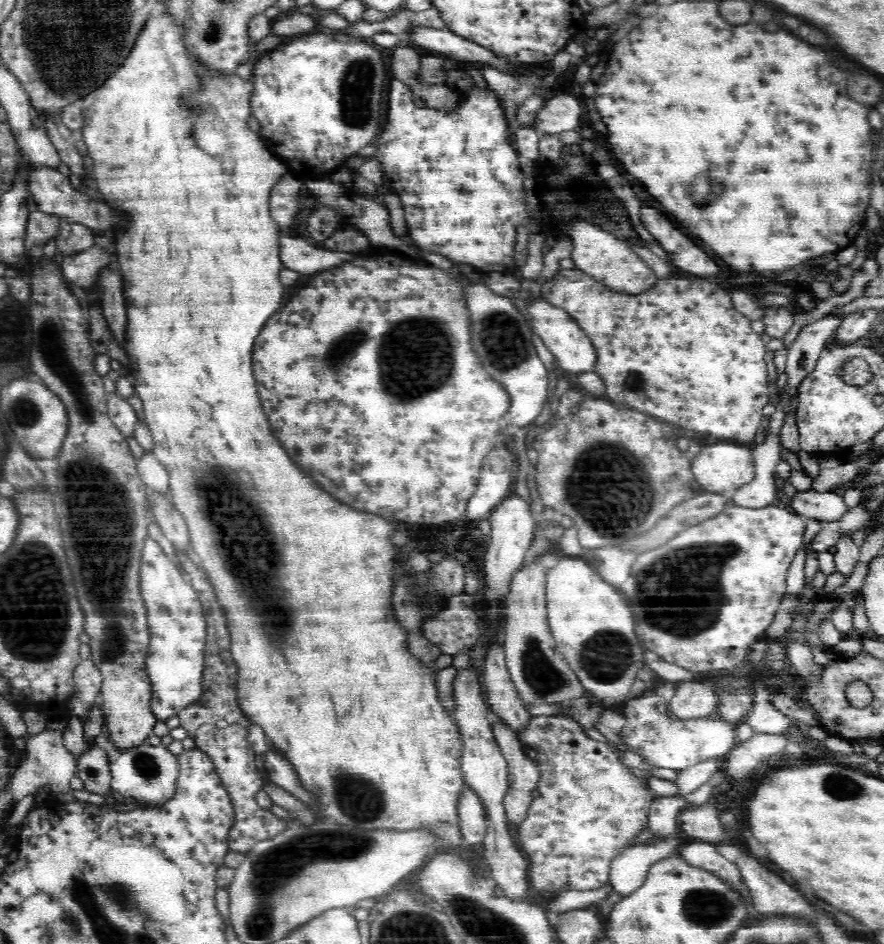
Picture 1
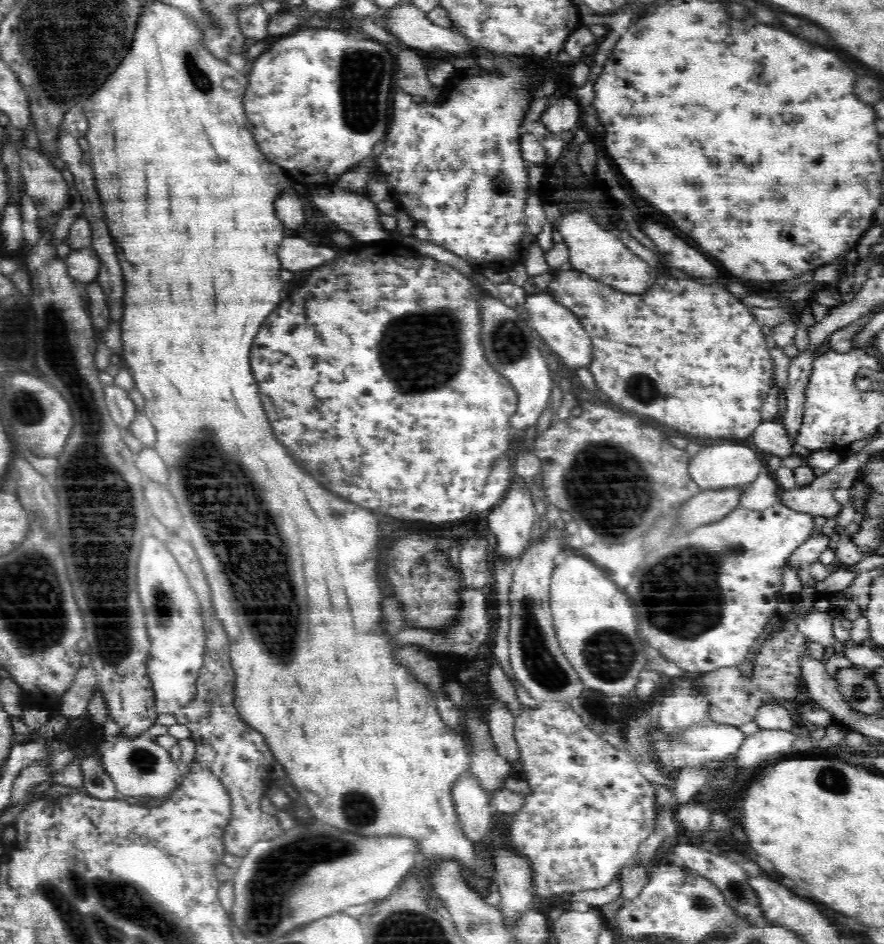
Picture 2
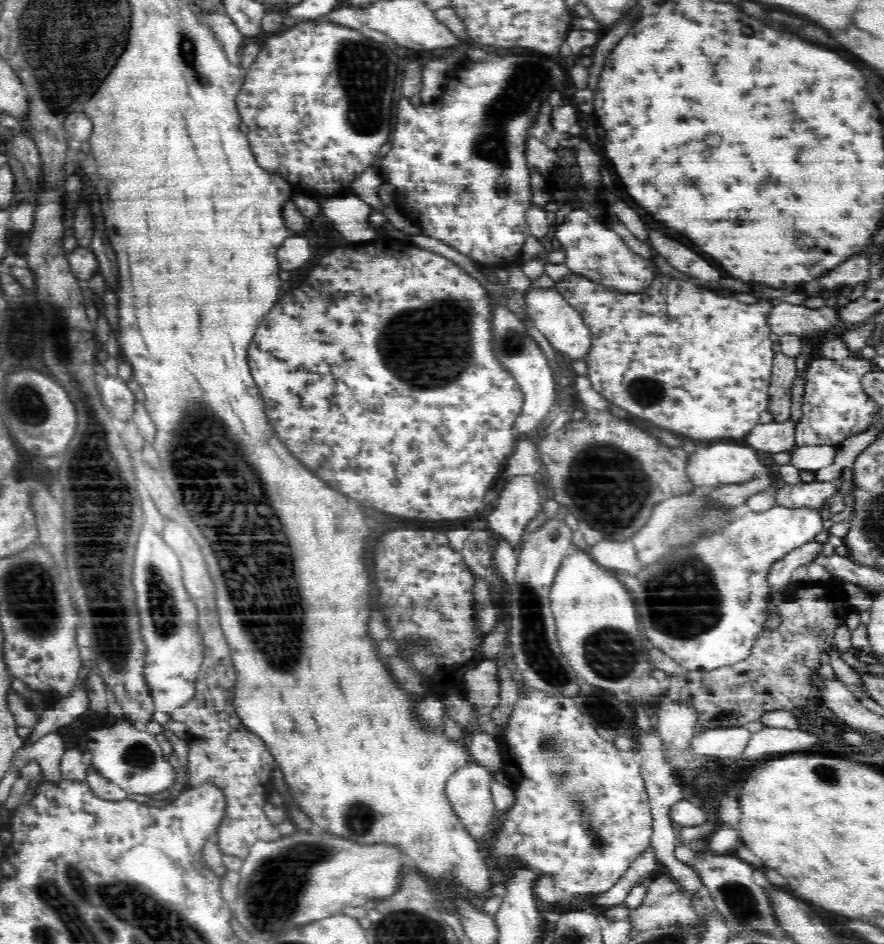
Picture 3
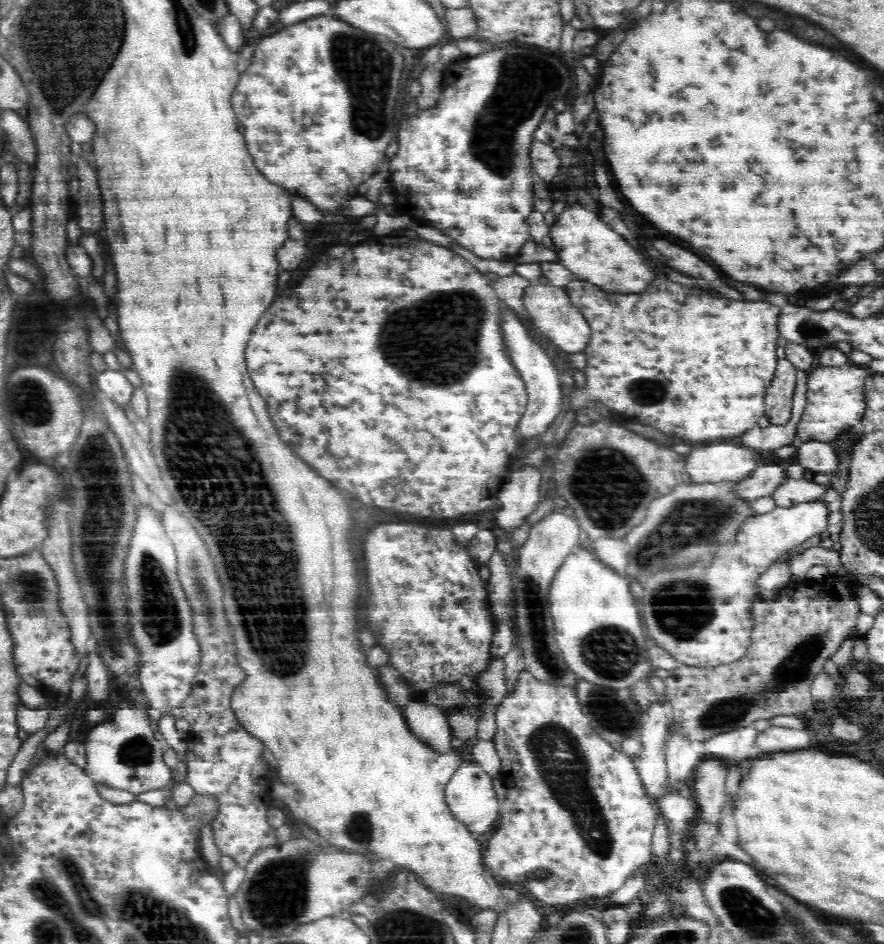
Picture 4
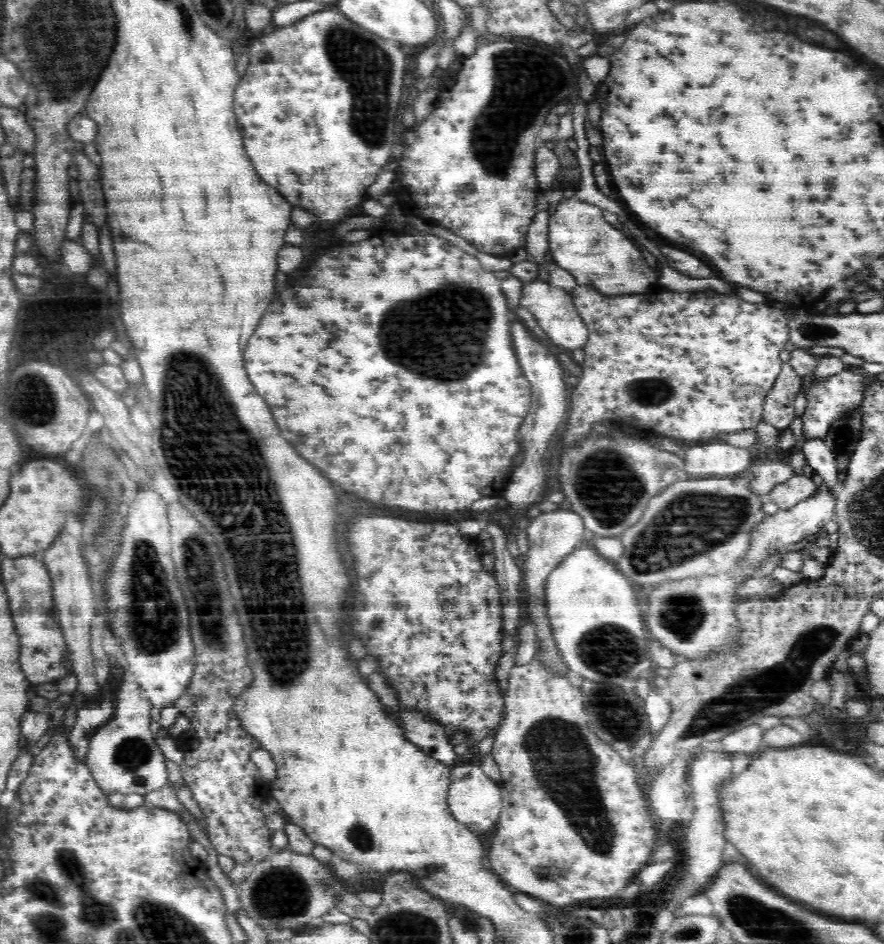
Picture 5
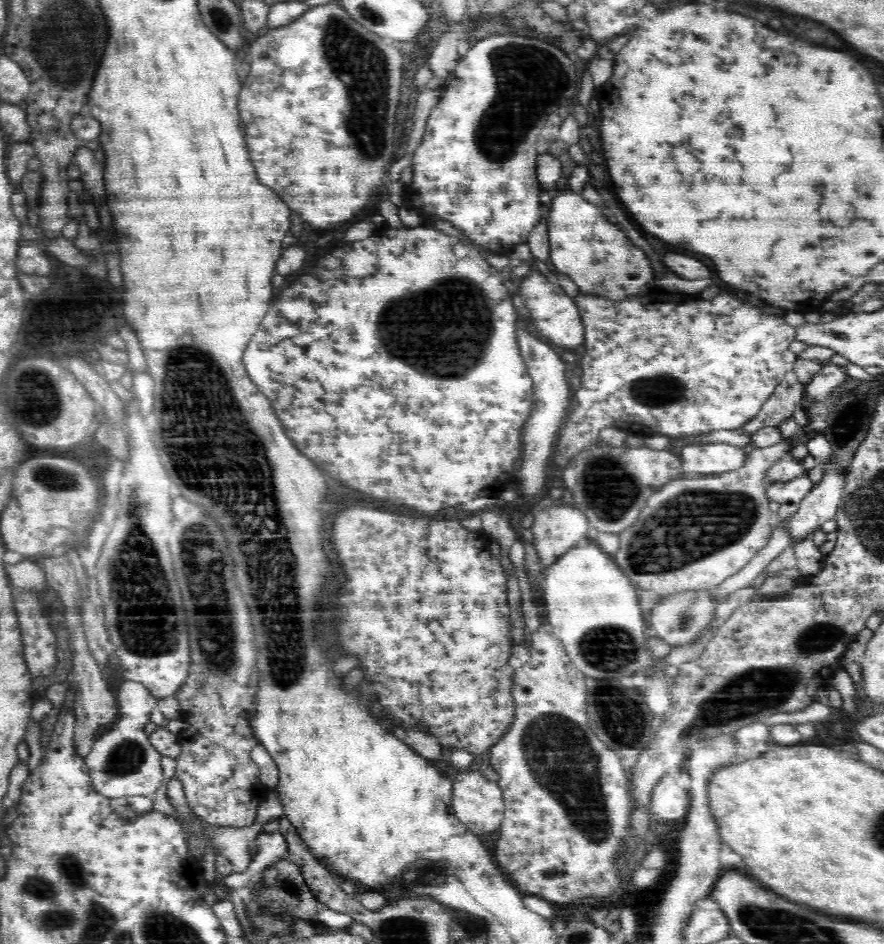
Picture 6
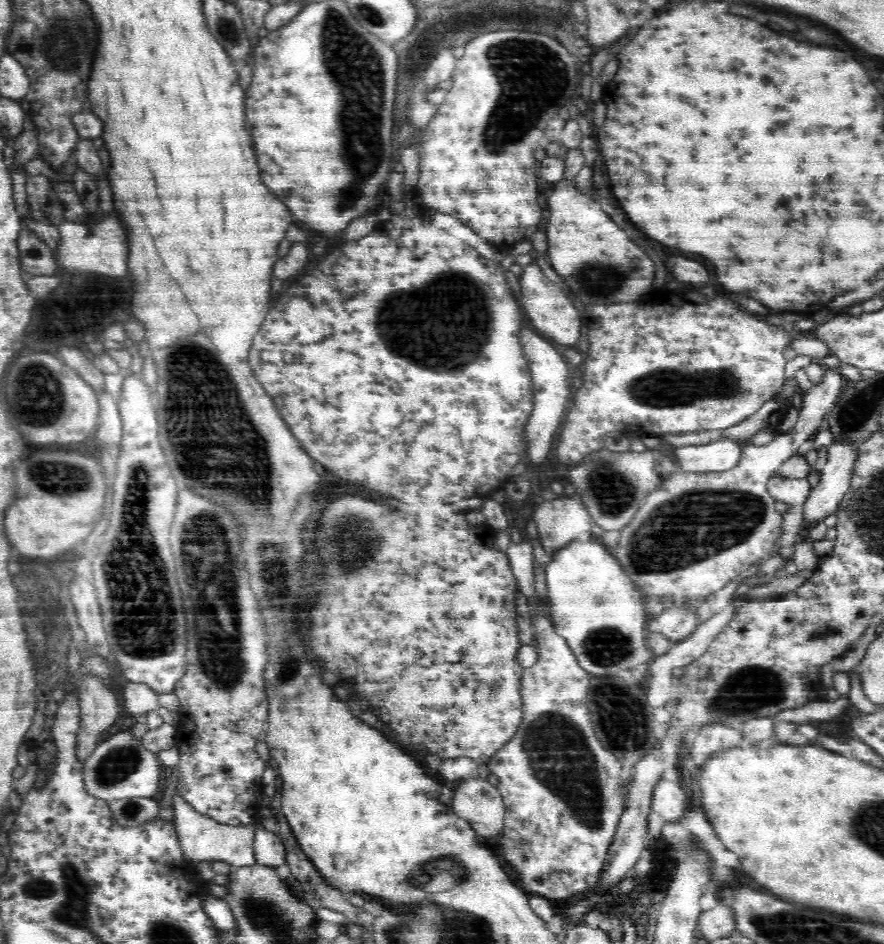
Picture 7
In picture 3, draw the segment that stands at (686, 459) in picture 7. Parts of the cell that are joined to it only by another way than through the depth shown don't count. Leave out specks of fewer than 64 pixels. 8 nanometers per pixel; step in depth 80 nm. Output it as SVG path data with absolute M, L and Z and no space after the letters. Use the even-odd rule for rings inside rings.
M716 442L716 444L706 444L706 447L699 446L687 464L689 479L700 489L722 485L742 485L745 482L762 479L767 472L768 470L760 463L755 448L734 442Z

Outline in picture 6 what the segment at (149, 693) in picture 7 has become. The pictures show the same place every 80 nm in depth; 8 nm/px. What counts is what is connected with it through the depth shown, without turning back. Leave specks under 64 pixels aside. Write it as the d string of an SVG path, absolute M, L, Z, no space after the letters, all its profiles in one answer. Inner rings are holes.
M125 680L117 694L117 714L113 726L93 743L91 752L83 761L90 770L95 789L107 796L149 796L164 784L162 754L148 741L150 734L144 728L150 714L157 708L154 697L139 682Z

